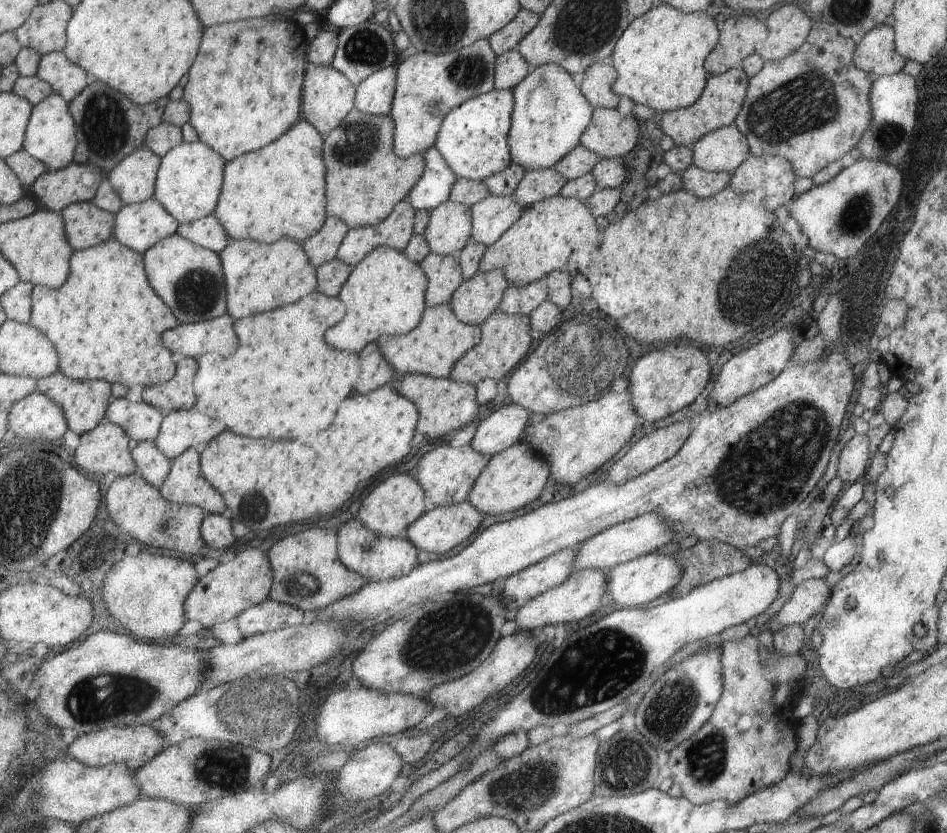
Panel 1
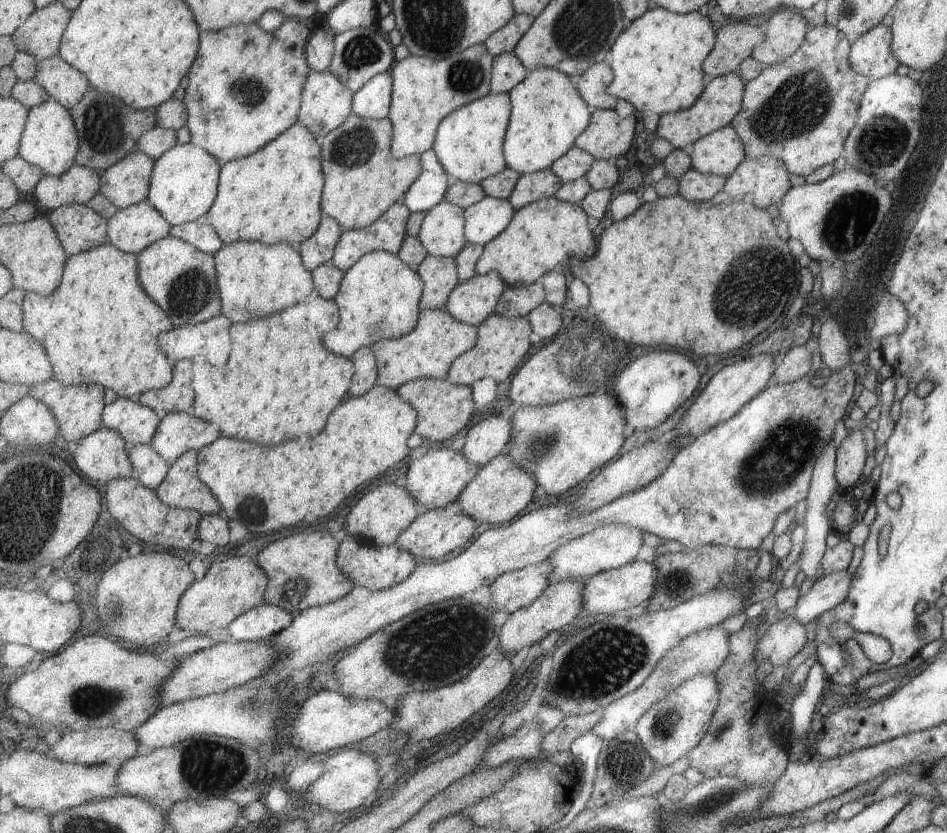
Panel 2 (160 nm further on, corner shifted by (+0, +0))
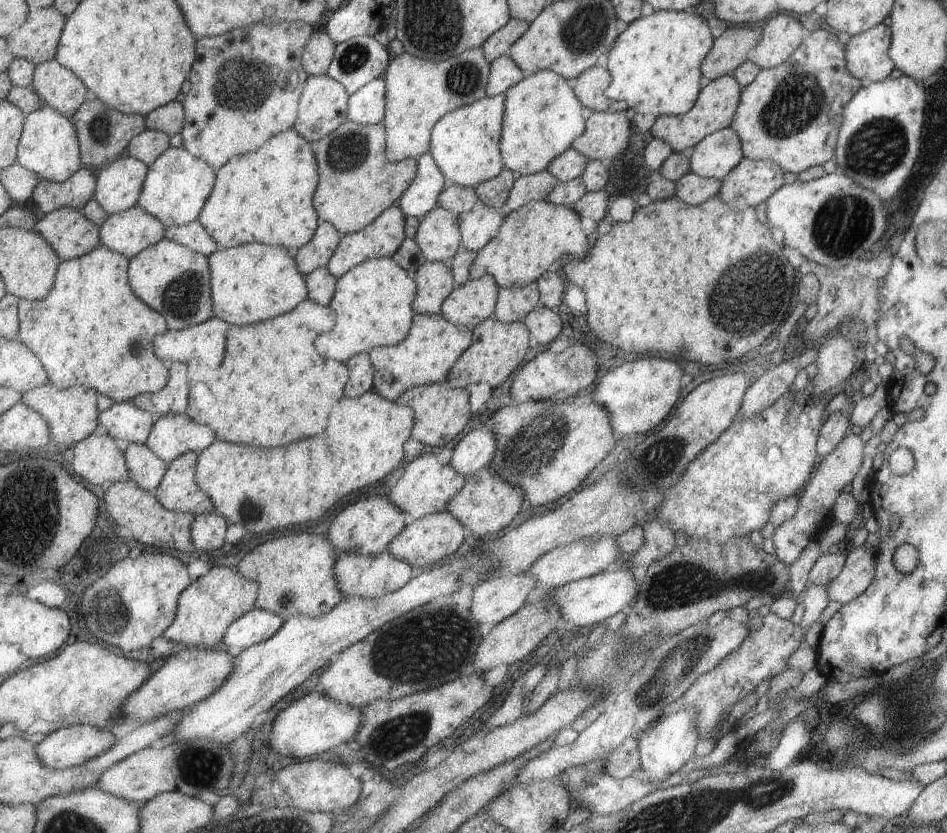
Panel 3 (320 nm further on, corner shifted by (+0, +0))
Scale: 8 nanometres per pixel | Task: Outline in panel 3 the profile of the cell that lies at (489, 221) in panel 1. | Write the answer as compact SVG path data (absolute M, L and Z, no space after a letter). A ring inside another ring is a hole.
M478 202L471 210L458 214L461 247L477 252L498 233L504 217L499 209Z

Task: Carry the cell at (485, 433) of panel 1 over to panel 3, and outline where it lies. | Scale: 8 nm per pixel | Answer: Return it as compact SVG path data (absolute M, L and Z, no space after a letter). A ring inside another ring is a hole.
M479 426L463 436L452 449L452 456L447 464L453 467L465 478L476 470L488 466L493 456L495 439L492 432L486 426Z

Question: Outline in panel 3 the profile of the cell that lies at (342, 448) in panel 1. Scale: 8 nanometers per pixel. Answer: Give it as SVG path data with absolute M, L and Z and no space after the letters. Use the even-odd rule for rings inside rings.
M369 390L361 396L341 398L335 402L333 412L329 412L327 418L327 436L309 436L289 446L267 450L215 440L197 453L194 479L212 502L215 512L227 520L229 525L242 524L247 534L271 532L301 522L313 522L321 518L339 498L363 486L370 486L402 465L402 446L411 438L413 425L414 414L408 406L395 404Z

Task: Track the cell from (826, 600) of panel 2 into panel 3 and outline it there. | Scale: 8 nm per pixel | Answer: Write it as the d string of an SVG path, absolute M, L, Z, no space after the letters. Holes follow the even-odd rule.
M863 543L849 551L841 572L825 586L830 601L850 602L869 586L875 572L875 548Z

